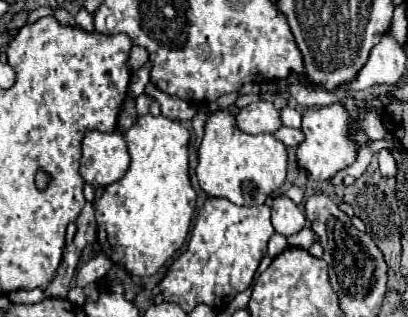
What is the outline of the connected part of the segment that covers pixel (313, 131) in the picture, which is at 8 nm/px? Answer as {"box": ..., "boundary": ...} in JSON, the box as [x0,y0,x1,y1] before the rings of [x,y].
{"box":[296,103,356,181],"boundary":[[[332,103],[328,107],[308,107],[302,115],[302,133],[304,141],[296,149],[298,167],[314,181],[326,181],[336,175],[340,169],[352,165],[356,161],[356,145],[348,137],[350,117],[340,103]]]}

